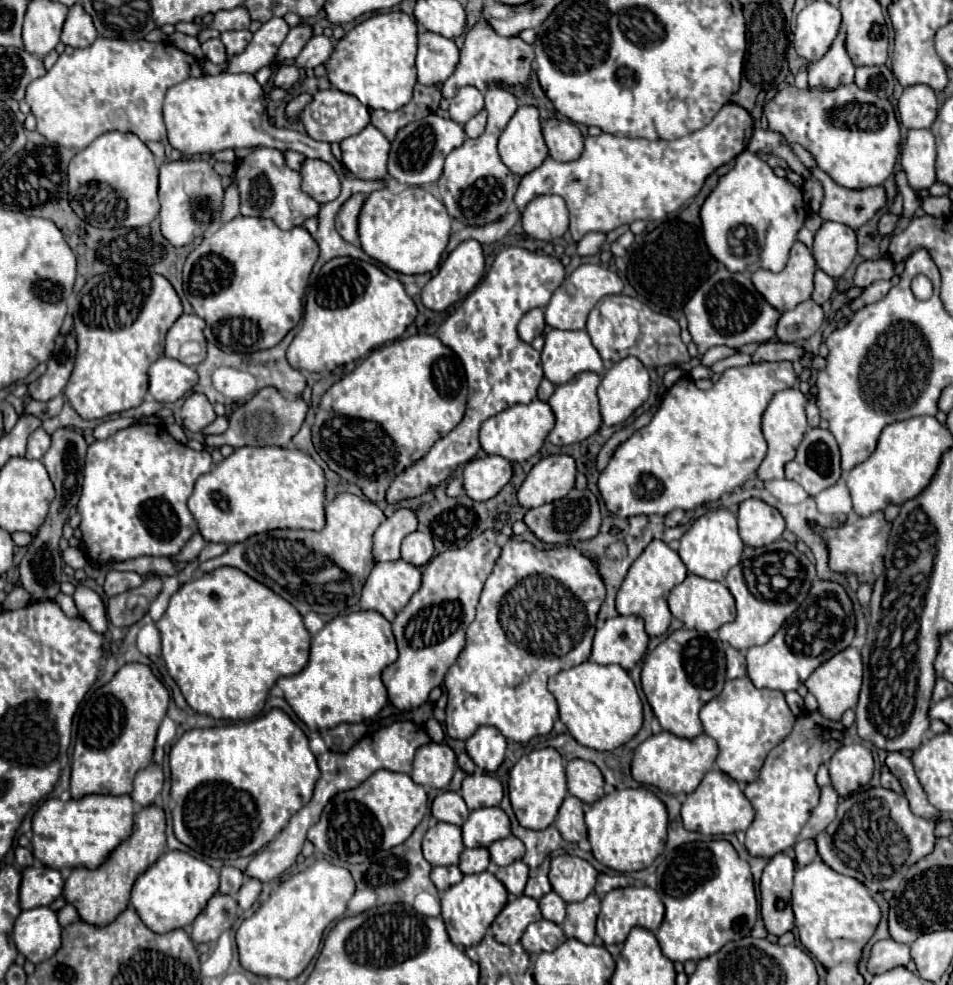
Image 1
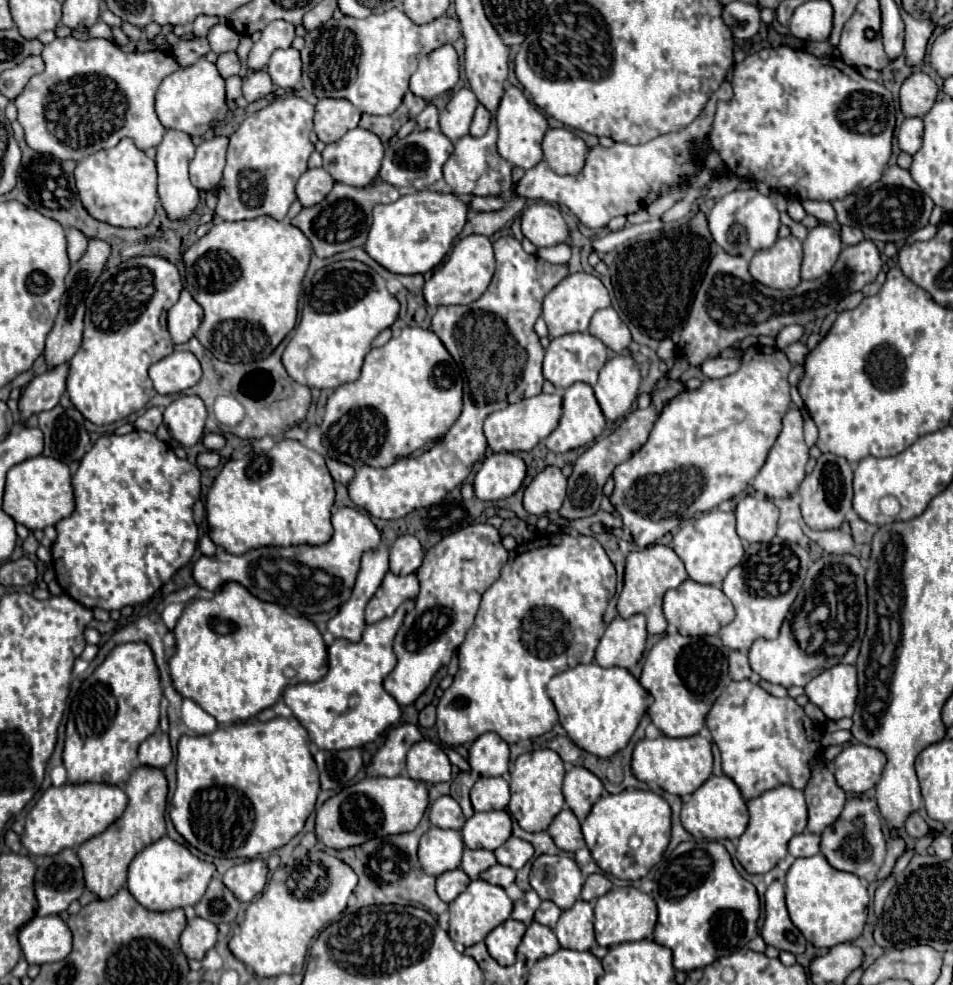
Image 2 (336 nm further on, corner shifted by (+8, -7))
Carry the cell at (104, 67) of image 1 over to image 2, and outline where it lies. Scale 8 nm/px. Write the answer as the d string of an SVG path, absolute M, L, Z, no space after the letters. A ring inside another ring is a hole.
M67 36L67 38L55 38L51 44L43 46L41 58L45 62L45 70L41 74L37 74L37 76L31 76L31 80L25 86L25 90L15 98L15 106L17 106L17 112L19 112L17 120L19 120L19 124L25 130L25 142L33 150L43 152L43 154L51 154L51 156L55 156L59 160L75 160L75 162L79 162L79 160L83 160L83 158L87 158L87 156L91 156L91 154L95 154L99 150L113 148L125 136L131 138L139 150L147 150L151 146L157 146L163 140L165 128L161 126L161 122L159 122L159 118L155 114L155 92L157 92L159 84L163 82L163 78L179 68L177 60L169 52L143 52L143 54L139 54L139 52L121 52L115 44L111 44L109 40L103 40L103 38L93 38L93 40L85 40L83 42L83 40L73 38L73 36Z

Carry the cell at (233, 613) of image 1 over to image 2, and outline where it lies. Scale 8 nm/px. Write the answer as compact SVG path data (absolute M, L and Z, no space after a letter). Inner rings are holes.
M227 582L223 590L211 600L191 600L177 626L173 628L177 650L169 660L169 670L175 690L195 700L205 712L209 712L219 724L245 722L257 716L261 710L271 708L287 686L301 682L317 682L327 674L327 646L317 626L305 616L291 616L277 604L255 598L247 588L237 582Z

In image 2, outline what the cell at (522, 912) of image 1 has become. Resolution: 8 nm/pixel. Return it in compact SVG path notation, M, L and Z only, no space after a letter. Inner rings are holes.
M505 920L503 924L499 924L495 930L491 930L485 938L487 950L489 954L501 964L501 966L511 966L515 962L515 954L517 954L517 946L525 934L527 926L519 920Z

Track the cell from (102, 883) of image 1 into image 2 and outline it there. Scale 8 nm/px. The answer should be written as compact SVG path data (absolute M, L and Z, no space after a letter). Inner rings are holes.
M137 766L125 784L129 804L121 818L117 818L105 832L85 840L77 848L77 856L85 870L85 886L101 900L111 898L127 882L127 866L151 842L165 834L165 808L167 808L167 778L163 770L151 766Z

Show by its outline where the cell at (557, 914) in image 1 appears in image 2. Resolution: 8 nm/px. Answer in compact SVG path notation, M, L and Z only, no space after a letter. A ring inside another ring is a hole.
M541 902L539 910L535 912L535 920L543 926L549 926L549 928L555 928L559 916L561 916L561 908L553 902Z

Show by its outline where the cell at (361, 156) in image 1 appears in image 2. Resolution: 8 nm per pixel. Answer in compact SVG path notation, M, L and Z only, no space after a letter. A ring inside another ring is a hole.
M353 128L341 140L327 144L323 150L323 168L331 174L331 178L335 182L343 182L355 188L363 188L373 182L373 178L379 174L381 160L383 160L383 144L379 136L363 128Z

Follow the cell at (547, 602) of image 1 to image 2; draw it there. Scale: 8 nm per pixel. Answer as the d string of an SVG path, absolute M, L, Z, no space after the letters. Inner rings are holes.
M557 534L557 540L537 540L533 550L517 550L495 584L481 598L473 626L459 646L459 670L437 704L437 732L449 746L473 744L481 734L495 732L507 744L549 732L559 716L545 692L547 682L577 664L589 664L605 632L603 614L615 592L615 566L593 536Z

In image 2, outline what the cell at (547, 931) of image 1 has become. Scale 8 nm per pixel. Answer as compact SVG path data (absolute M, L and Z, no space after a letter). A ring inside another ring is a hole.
M533 922L527 928L527 932L525 932L525 936L519 944L519 952L525 954L527 960L531 960L531 962L535 962L539 958L545 958L549 954L555 954L559 948L561 946L559 946L559 940L557 940L555 932L547 926L539 924L539 922Z

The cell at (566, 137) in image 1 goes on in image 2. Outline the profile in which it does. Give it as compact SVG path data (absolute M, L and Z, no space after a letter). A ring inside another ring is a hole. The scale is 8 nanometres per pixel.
M549 128L543 138L543 154L553 172L579 174L585 164L587 146L583 138L567 128Z

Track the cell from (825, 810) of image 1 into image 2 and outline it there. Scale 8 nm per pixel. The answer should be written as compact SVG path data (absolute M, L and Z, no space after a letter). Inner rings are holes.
M813 760L813 778L805 788L805 800L809 808L807 830L813 834L821 834L839 818L847 794L843 792L843 788L837 786L831 768Z

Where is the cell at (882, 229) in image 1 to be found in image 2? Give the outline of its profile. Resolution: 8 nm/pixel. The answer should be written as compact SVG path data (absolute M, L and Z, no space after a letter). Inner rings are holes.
M841 226L841 240L845 246L851 246L851 244L857 244L861 242L865 236L859 228L851 228L851 226Z

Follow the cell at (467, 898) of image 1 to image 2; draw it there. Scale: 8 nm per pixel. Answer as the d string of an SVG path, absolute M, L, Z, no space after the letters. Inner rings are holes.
M473 880L465 892L461 892L451 904L449 904L449 914L451 914L451 922L449 922L449 936L453 942L461 944L461 946L473 946L481 940L485 940L485 936L499 924L503 924L513 912L513 900L505 894L503 888L487 884L485 880Z

